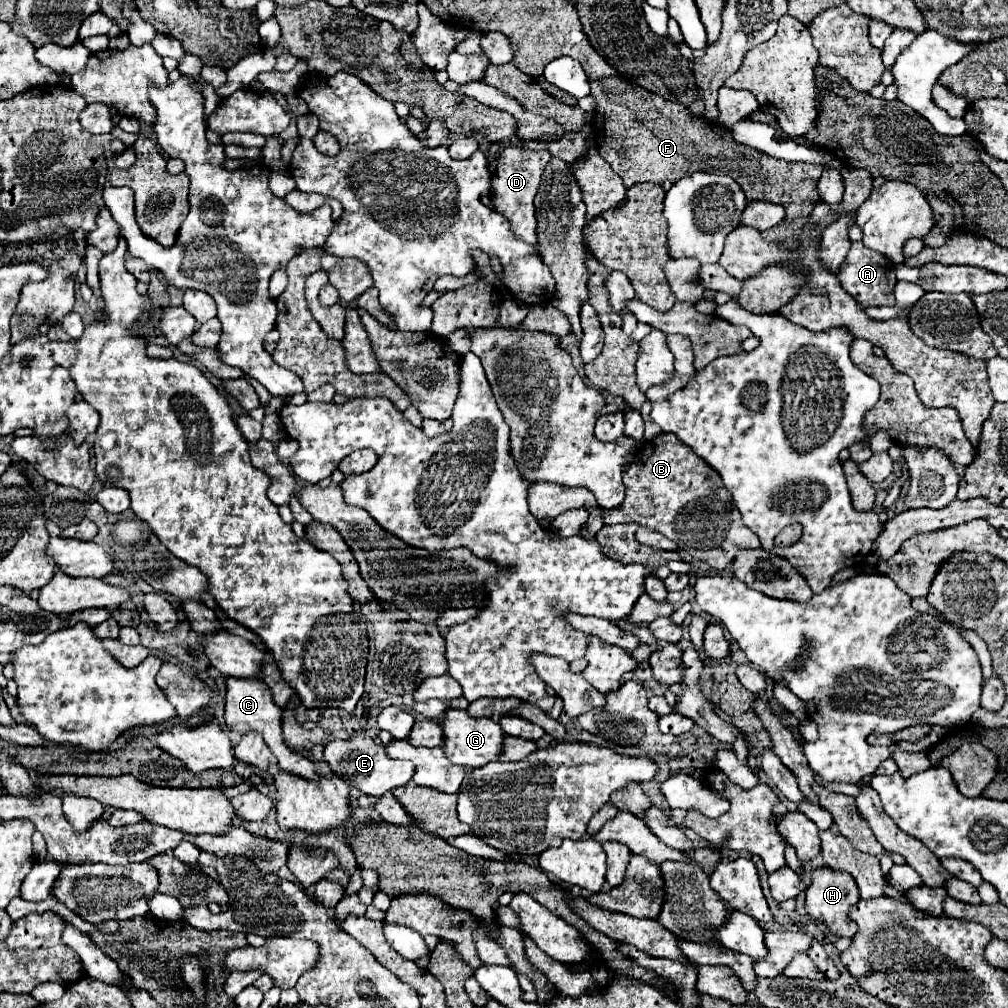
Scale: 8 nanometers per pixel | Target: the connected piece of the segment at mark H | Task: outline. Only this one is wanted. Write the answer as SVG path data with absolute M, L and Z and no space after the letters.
M827 866L817 868L813 872L813 882L807 888L807 900L805 900L805 910L811 918L825 922L825 926L837 934L837 936L847 936L853 938L857 932L857 924L849 918L849 910L853 908L853 904L859 902L859 892L857 892L857 884L853 882L853 878L845 872L835 872L829 870Z

